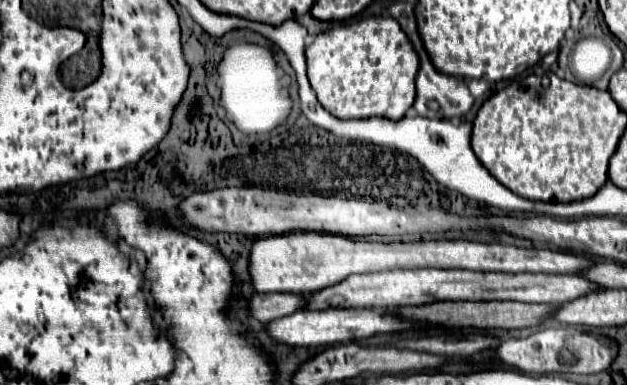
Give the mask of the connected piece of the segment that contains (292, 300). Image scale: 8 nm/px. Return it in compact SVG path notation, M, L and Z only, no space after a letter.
M253 294L249 298L247 308L255 320L267 324L275 318L297 312L303 306L305 306L305 298L295 294Z

